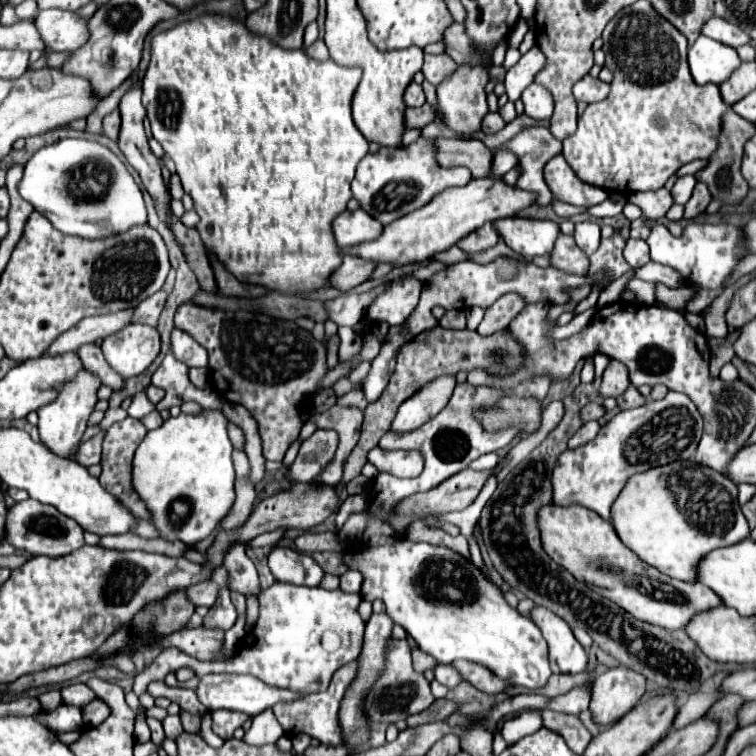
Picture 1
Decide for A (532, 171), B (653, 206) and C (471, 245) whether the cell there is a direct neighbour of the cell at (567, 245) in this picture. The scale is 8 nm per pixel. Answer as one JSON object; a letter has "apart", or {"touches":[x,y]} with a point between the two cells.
{"A":"apart","B":"apart","C":"apart"}

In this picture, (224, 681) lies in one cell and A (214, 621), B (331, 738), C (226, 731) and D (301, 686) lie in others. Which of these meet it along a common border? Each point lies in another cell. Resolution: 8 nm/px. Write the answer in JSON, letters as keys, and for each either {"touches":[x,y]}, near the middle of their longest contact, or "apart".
{"A":"apart","B":{"touches":[285,701]},"C":{"touches":[232,711]},"D":{"touches":[256,677]}}

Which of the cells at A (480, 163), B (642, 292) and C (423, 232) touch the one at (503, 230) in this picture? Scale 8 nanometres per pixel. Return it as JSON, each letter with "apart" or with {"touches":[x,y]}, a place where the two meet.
{"A":"apart","B":"apart","C":{"touches":[504,217]}}

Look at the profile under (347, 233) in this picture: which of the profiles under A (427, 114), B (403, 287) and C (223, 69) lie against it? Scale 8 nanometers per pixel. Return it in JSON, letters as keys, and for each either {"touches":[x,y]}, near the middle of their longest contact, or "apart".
{"A":"apart","B":"apart","C":{"touches":[333,233]}}

